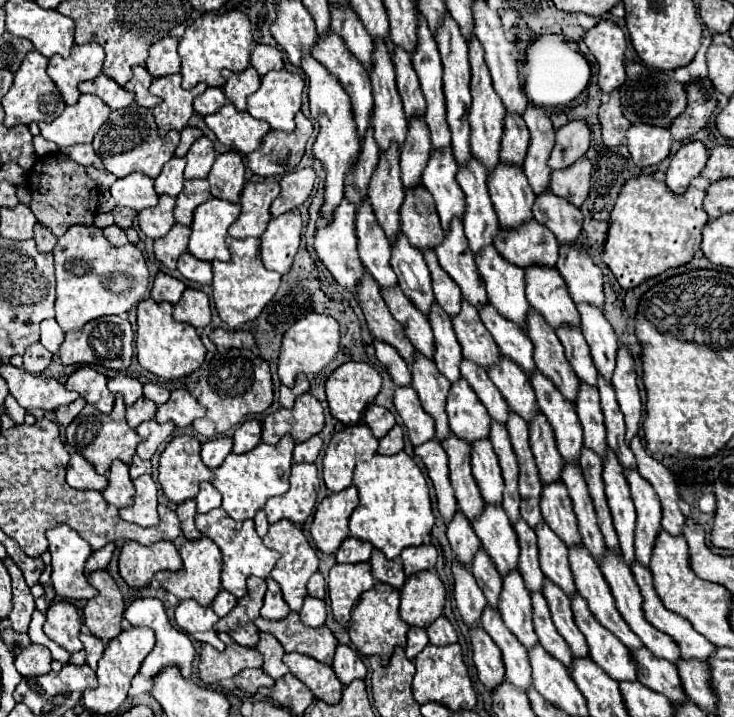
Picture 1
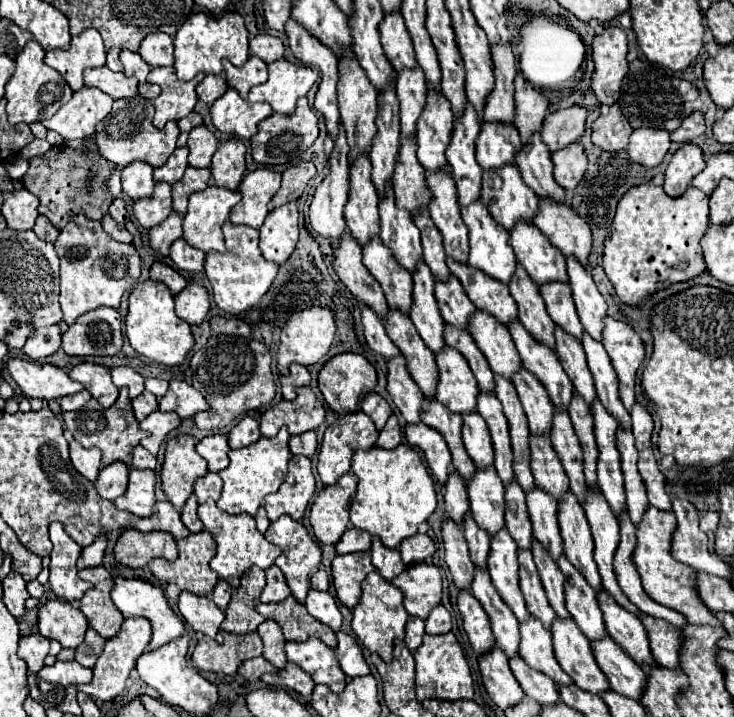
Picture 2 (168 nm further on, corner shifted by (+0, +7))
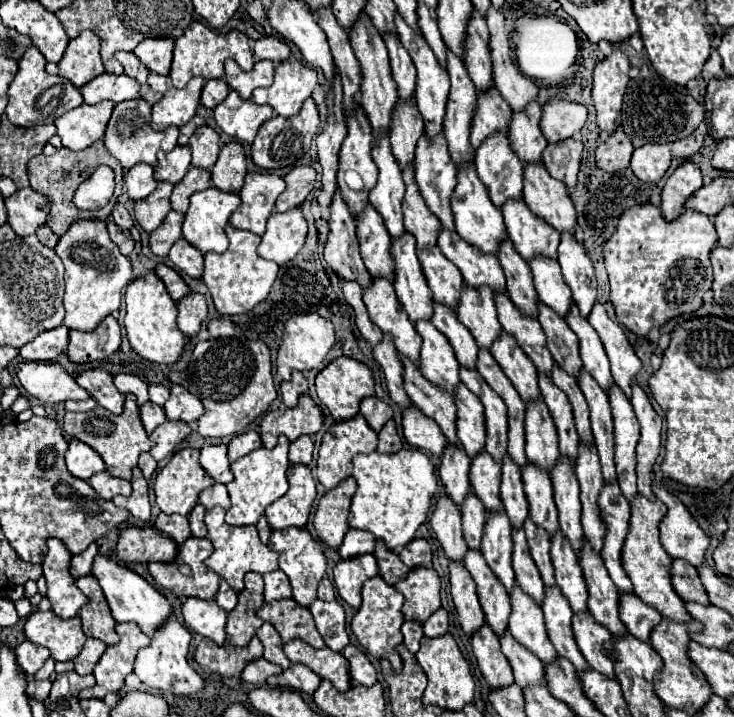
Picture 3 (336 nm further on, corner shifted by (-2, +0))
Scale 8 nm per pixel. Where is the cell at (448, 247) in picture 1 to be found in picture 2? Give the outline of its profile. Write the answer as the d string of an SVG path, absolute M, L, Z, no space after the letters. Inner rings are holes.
M450 170L442 172L426 172L426 184L432 190L434 198L430 202L430 216L436 228L442 234L446 256L454 258L456 262L468 262L468 230L460 218L458 194L452 180Z

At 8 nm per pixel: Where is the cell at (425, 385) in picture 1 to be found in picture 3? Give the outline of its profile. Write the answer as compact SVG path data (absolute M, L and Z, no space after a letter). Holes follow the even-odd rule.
M372 277L372 283L364 287L364 305L368 307L370 319L386 333L392 335L396 349L412 359L416 365L420 363L420 345L422 339L418 337L412 321L404 313L400 305L392 281L384 281L384 277Z

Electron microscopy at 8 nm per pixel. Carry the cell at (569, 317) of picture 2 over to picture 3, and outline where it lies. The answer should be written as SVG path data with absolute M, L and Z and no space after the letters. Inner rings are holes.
M536 257L536 261L528 263L534 275L536 293L542 303L552 307L560 317L566 317L568 307L572 305L570 289L562 279L558 261L548 261L548 257Z

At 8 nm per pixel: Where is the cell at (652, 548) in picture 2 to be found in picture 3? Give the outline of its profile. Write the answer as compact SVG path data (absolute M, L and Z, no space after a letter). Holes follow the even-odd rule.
M636 495L630 501L630 507L632 507L632 511L630 511L632 515L630 515L630 529L628 529L624 547L622 547L622 567L632 581L634 595L638 595L644 603L656 607L662 613L662 617L670 617L678 623L690 621L692 617L684 609L684 601L676 595L676 591L672 589L672 583L670 583L672 557L668 557L668 553L664 551L664 547L658 539L658 523L666 515L666 505L660 499L646 499L646 497Z

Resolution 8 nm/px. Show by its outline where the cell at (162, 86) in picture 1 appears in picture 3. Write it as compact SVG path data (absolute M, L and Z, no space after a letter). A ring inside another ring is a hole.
M150 73L148 85L154 91L162 93L162 99L152 105L150 127L154 131L164 131L170 125L176 125L176 127L186 125L194 117L196 107L200 103L200 93L202 93L202 87L204 87L204 79L194 77L184 89L176 89L172 85L170 77Z

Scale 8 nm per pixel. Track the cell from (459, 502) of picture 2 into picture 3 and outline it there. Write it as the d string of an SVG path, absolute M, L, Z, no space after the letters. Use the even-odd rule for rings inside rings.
M446 445L438 471L446 487L446 493L452 497L456 505L462 503L462 499L470 489L468 469L470 469L470 457L464 453L464 449L460 449L458 445Z

